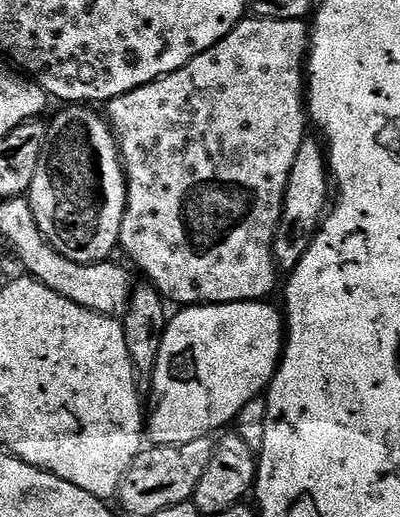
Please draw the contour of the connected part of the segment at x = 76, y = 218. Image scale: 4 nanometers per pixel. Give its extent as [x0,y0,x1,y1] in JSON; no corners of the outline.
[29,105,127,263]

